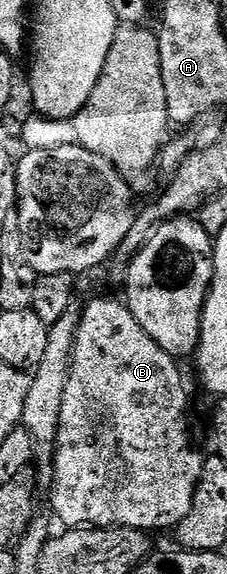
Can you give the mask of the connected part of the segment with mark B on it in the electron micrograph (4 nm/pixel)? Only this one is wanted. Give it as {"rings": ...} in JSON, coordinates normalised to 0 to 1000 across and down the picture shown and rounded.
{"rings":[[[419,521],[388,535],[361,537],[366,551],[339,573],[330,606],[313,617],[313,648],[304,650],[304,671],[286,671],[286,699],[269,699],[269,740],[260,760],[242,770],[242,840],[220,843],[225,883],[242,897],[295,922],[335,918],[581,918],[608,925],[687,929],[784,918],[789,911],[833,894],[850,880],[859,854],[885,831],[885,817],[903,798],[899,787],[877,787],[841,774],[841,730],[824,725],[824,707],[841,695],[824,690],[824,667],[789,648],[775,620],[727,615],[639,573],[586,552],[586,545],[559,537],[555,526],[507,521]]]}

